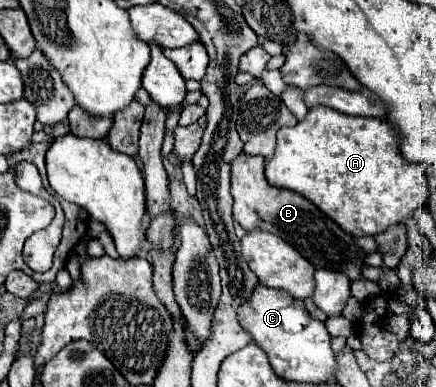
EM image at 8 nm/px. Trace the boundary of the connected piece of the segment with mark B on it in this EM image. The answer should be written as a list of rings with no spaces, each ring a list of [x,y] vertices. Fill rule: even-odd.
[[[240,153],[230,165],[232,197],[234,197],[234,219],[246,229],[262,229],[282,237],[294,249],[298,249],[316,269],[338,269],[344,271],[352,281],[362,277],[364,251],[354,243],[352,235],[342,231],[328,215],[324,215],[316,205],[304,199],[300,193],[290,189],[274,187],[264,175],[264,157]]]

